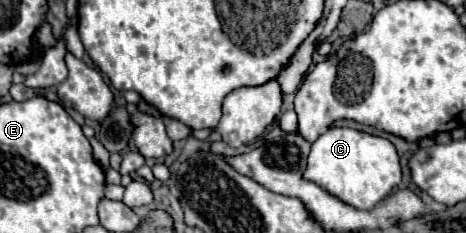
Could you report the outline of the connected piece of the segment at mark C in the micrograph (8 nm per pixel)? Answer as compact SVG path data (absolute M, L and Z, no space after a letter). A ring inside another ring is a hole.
M332 127L312 143L304 179L320 185L346 205L368 211L398 187L402 173L398 153L388 139L348 127Z

